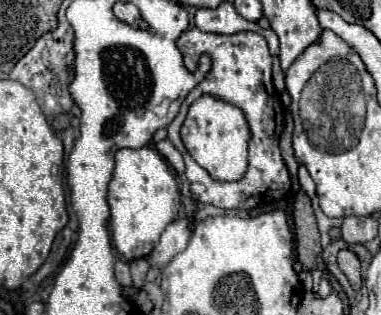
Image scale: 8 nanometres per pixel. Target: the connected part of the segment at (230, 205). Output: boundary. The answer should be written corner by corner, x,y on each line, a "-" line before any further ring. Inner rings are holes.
197,28
187,30
179,40
179,50
185,58
187,68
193,72
197,66
197,60
201,54
209,54
213,60
211,70
207,72
205,80
201,80
185,98
181,104
181,110
177,118
167,126
167,138
169,142
181,152
185,160
185,176
189,180
191,196
199,204
213,204
225,210
249,210
255,208
261,202
273,202
281,200
291,192
291,178
287,172
287,166
279,152
279,136
283,130
283,104
279,98
279,92
275,92
271,82
271,54
267,50
267,42
261,34
256,32
240,32
237,36
225,36
225,34
199,34
-
201,96
215,96
227,104
233,104
243,110
247,124
249,124
249,166
241,180
235,182
219,182
209,176
209,172
201,166
197,166
195,160
191,160
189,152
185,150
179,130
187,116
189,106
201,98

